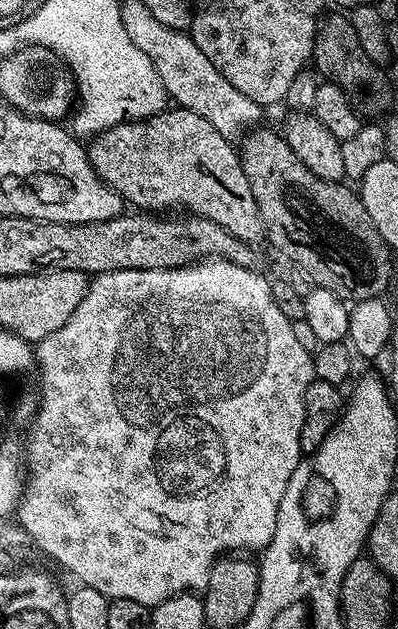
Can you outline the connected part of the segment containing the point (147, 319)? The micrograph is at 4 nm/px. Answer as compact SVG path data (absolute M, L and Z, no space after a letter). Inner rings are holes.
M203 260L180 268L117 270L96 274L89 279L84 300L80 300L80 304L76 304L76 312L68 316L68 324L64 324L64 328L56 328L52 336L37 343L40 397L38 410L25 437L24 466L28 477L24 482L20 503L20 523L28 530L43 555L55 558L78 578L81 585L95 588L108 599L136 600L137 603L153 608L172 595L204 590L211 576L211 568L220 556L227 552L265 551L276 532L276 516L280 512L280 500L284 500L284 488L288 488L292 472L296 472L304 457L304 396L316 379L311 351L305 350L297 342L294 322L280 312L272 298L271 283L262 279L256 271L249 266L237 266L231 262ZM130 524L146 530L148 534L162 534L172 538L168 544L166 540L156 540L156 548L164 546L166 554L170 552L170 556L132 556L138 554L138 548L124 546L124 528L130 530Z

